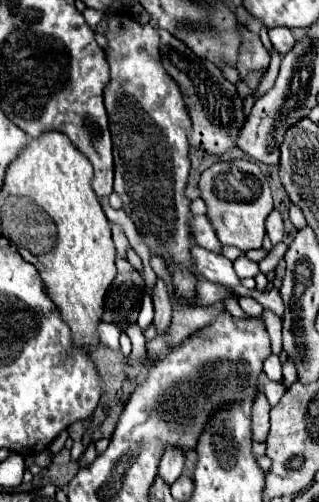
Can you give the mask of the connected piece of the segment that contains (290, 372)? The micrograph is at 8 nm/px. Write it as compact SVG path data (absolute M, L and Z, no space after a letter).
M287 358L287 362L283 364L283 386L287 388L289 384L293 384L293 380L297 380L297 366L293 358Z

